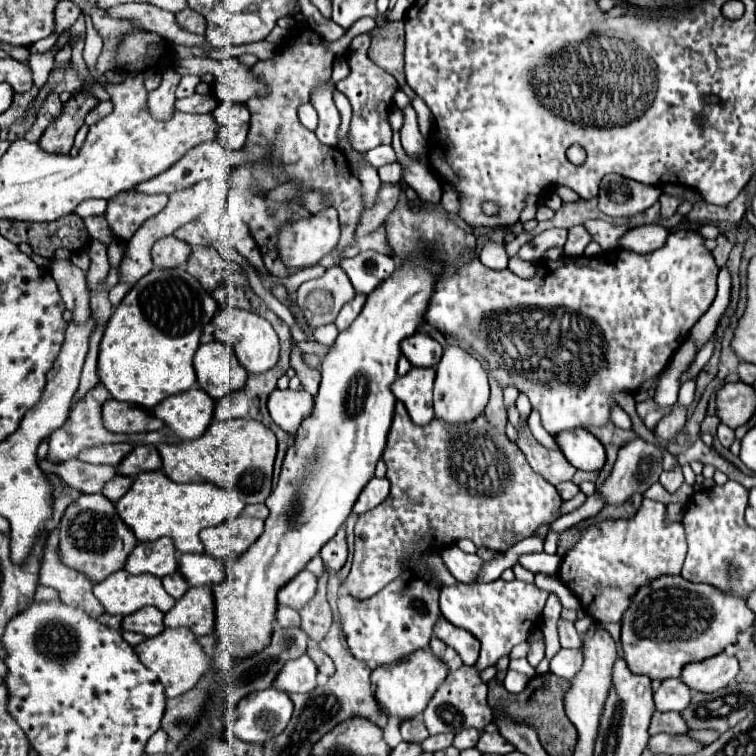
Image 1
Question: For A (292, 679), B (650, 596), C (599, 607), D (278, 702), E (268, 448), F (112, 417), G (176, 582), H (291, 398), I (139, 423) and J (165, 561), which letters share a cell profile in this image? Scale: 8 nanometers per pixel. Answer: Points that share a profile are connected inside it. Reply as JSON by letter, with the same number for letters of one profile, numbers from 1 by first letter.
{"A":1,"B":2,"C":3,"D":4,"E":5,"F":6,"G":7,"H":8,"I":6,"J":9}

